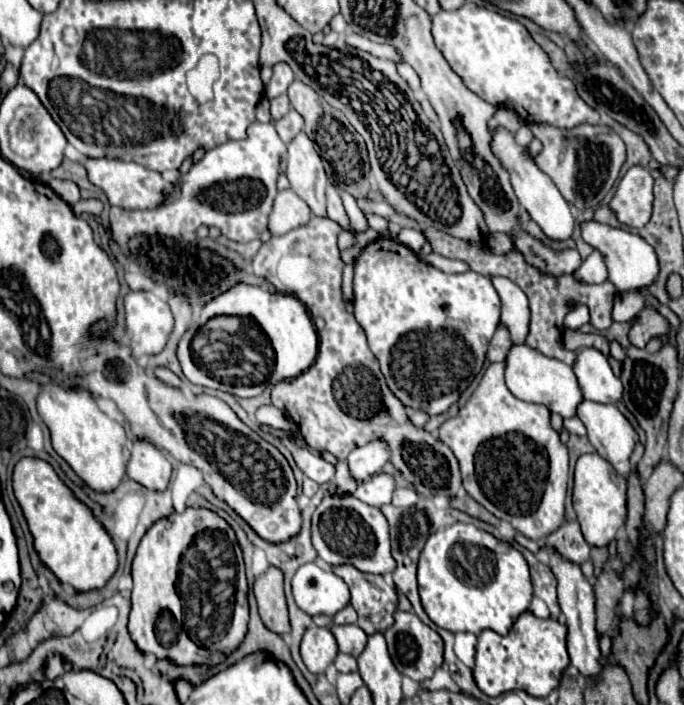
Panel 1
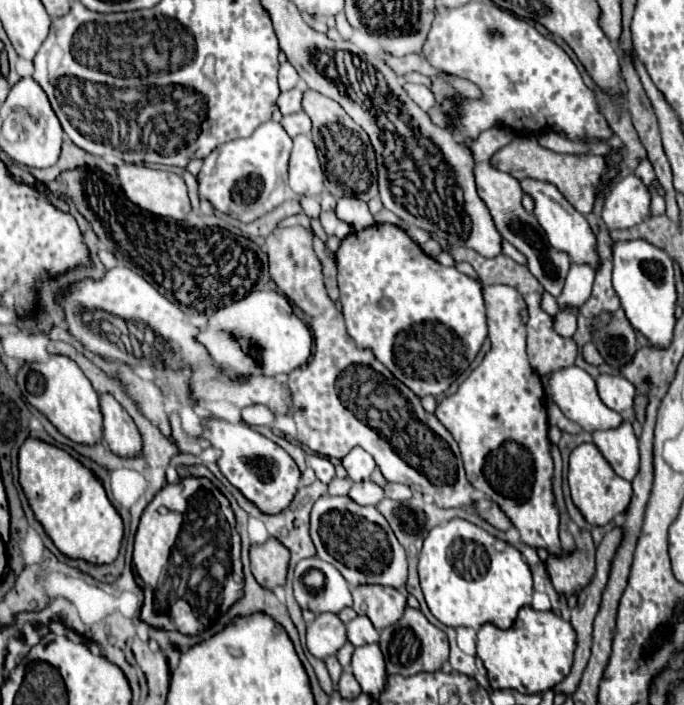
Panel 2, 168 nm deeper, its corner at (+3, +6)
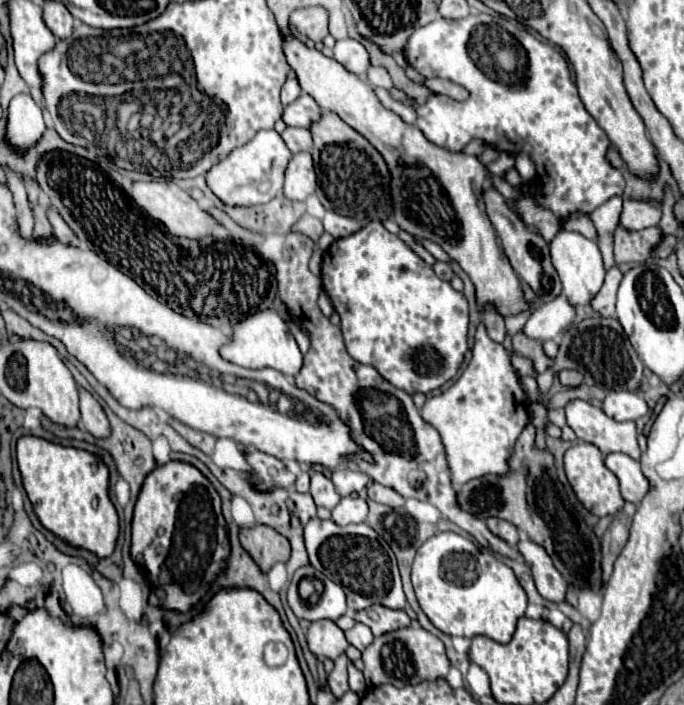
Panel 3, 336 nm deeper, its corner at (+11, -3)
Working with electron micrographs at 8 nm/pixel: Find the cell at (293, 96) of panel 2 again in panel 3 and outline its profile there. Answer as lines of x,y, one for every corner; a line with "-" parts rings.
303,93
295,103
287,105
283,111
283,121
289,127
303,127
309,129
315,121
321,119
321,109
315,103
315,99
307,93

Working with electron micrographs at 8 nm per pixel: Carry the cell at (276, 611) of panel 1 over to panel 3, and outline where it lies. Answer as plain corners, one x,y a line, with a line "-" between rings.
255,525
249,529
241,527
239,537
241,545
249,551
249,555
253,555
253,559
257,559
257,563
261,563
261,567
265,567
265,571
269,571
277,561
289,559
289,539
269,525

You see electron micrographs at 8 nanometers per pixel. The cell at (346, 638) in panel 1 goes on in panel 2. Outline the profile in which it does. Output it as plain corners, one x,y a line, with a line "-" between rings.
357,616
355,620
347,622
347,640
353,646
371,644
371,642
377,642
379,640
379,632
373,628
373,624
369,622
369,618

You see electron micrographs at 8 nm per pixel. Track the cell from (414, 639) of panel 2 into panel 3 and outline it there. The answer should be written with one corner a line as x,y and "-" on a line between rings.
405,627
391,633
385,633
377,637
365,651
363,651
363,675
367,681
367,687
373,685
395,685
395,687
407,687
417,685
421,681
435,681
441,677
447,677
449,673
449,659
445,655
445,645
439,637
431,635
423,627

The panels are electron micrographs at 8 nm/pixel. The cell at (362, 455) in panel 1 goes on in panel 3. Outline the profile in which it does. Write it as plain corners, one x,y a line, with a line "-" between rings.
347,467
345,471
333,471
333,477
331,477
337,493
341,497
347,497
351,493
359,493
365,489
367,485
367,475
359,469
351,469

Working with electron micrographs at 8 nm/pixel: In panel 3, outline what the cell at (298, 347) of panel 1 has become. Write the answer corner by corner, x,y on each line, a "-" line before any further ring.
259,311
235,325
235,333
231,337
231,343
221,347
221,357
249,369
261,369
271,367
281,371
283,375
297,375
303,365
303,355
297,347
295,337
291,335
287,323
277,315
277,311

